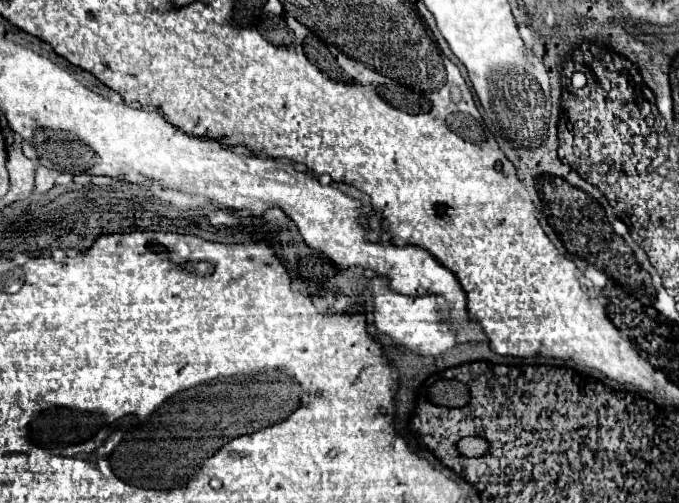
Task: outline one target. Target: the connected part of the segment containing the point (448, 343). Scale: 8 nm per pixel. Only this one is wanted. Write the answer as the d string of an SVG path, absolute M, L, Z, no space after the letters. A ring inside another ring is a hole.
M382 277L372 279L368 283L372 301L374 301L374 325L380 333L390 337L398 347L418 353L418 355L430 355L436 357L440 353L446 353L456 345L456 333L448 327L444 321L444 315L440 313L436 305L434 295L422 295L422 297L408 297L396 291L388 289L388 283L382 281Z

